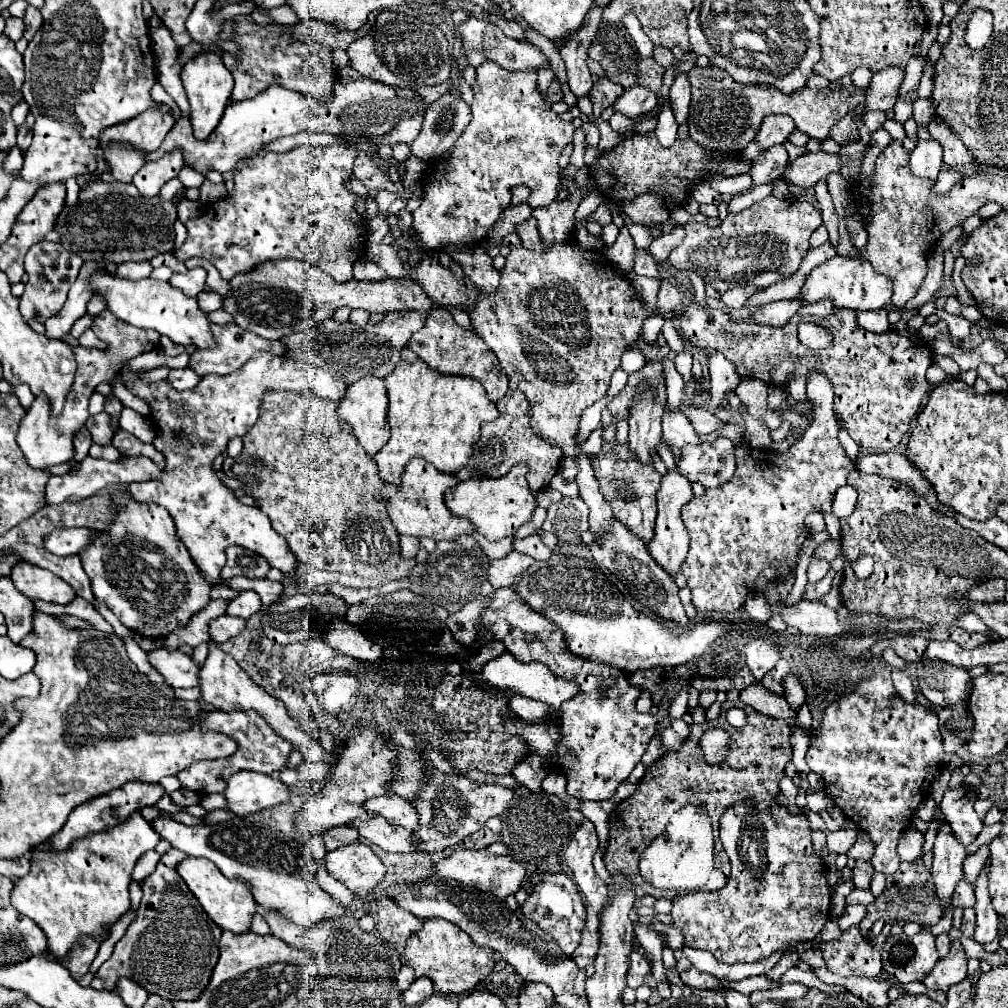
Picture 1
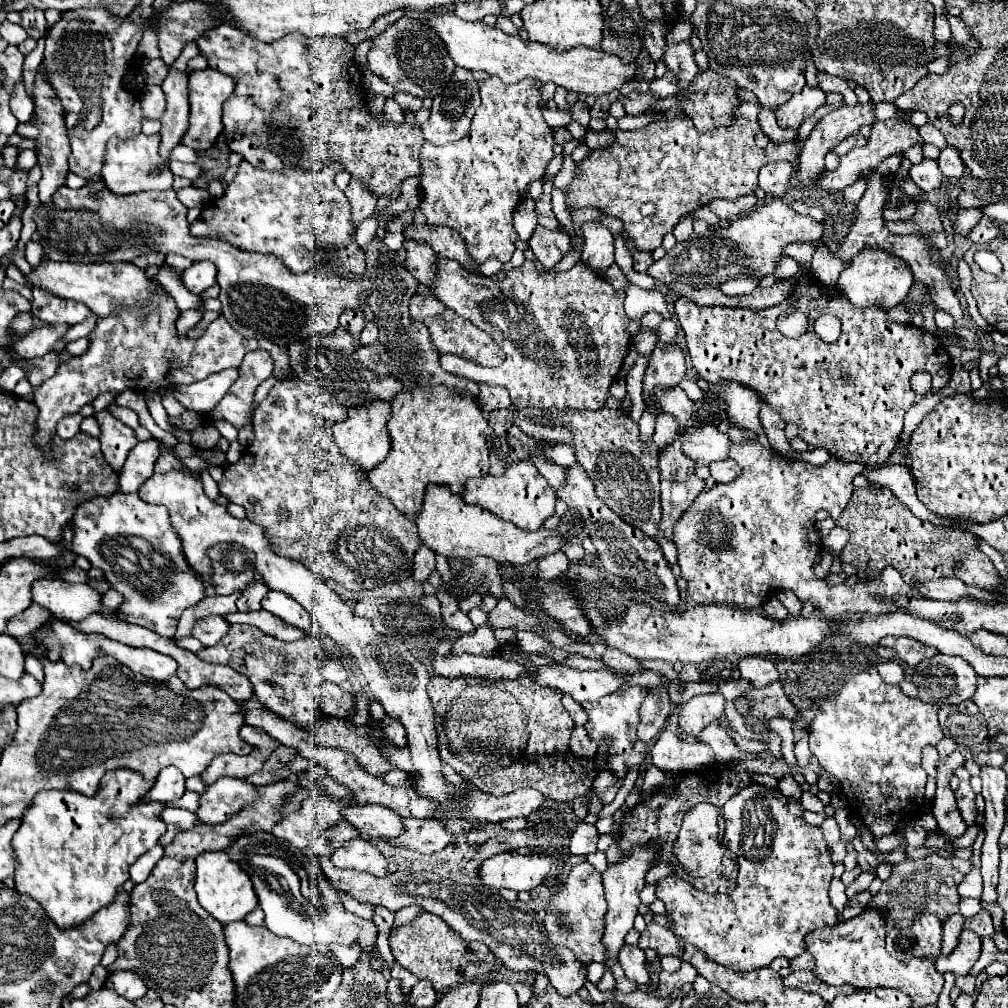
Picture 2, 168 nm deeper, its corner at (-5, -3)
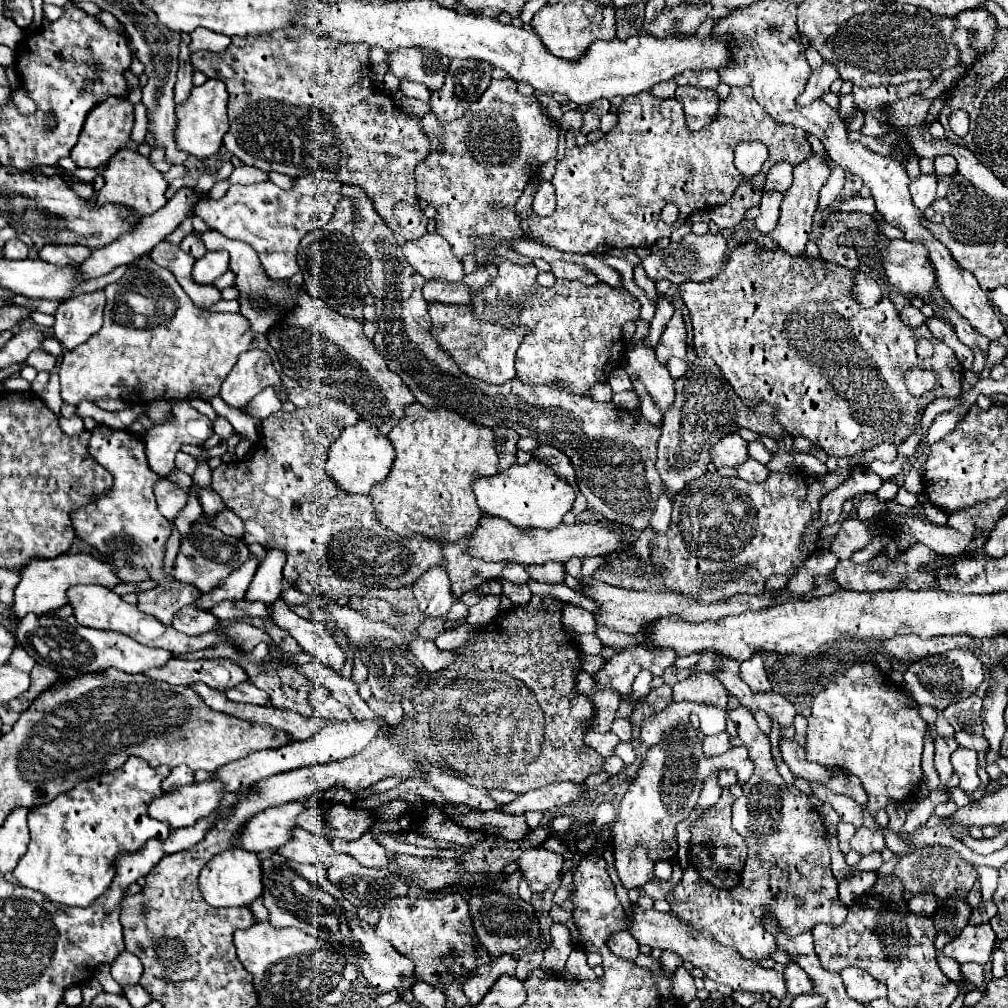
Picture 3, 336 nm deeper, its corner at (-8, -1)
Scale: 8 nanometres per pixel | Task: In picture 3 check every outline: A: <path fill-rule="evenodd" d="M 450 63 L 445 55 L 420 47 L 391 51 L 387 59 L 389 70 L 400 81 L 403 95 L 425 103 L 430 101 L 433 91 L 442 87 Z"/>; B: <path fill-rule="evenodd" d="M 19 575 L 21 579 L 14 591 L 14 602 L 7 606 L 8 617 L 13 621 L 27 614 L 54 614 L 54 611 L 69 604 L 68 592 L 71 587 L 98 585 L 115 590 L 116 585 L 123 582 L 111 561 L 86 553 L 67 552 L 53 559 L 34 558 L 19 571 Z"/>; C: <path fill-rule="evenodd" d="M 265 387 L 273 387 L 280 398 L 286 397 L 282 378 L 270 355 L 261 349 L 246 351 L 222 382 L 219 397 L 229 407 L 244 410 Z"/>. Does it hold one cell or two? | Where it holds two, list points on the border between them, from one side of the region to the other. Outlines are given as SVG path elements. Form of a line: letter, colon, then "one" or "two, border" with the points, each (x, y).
A: two, border (400, 82), (403, 79), (415, 81), (424, 84), (432, 91)
B: one
C: one

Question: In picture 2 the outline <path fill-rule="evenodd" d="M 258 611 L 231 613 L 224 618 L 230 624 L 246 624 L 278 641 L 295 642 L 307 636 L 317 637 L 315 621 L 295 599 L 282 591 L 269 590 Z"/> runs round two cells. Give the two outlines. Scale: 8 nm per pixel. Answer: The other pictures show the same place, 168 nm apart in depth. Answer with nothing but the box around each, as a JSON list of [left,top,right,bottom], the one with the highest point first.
[[261,590,317,637],[224,608,307,642]]

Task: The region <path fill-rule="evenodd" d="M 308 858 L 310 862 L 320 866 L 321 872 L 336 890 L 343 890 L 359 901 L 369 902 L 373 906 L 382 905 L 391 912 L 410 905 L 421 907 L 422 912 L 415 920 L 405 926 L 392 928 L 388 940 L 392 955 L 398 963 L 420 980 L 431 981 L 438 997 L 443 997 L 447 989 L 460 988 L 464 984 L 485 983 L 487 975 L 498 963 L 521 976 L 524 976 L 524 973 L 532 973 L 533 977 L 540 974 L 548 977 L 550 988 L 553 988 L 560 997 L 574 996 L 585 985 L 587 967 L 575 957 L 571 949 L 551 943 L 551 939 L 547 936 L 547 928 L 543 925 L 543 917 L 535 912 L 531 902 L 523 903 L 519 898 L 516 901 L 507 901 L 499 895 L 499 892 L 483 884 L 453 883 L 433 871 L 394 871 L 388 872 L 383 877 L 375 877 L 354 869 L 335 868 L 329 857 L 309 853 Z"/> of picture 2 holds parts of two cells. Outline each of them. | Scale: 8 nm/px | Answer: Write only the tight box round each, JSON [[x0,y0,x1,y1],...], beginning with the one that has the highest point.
[[308,854,587,997],[388,912,498,997]]

